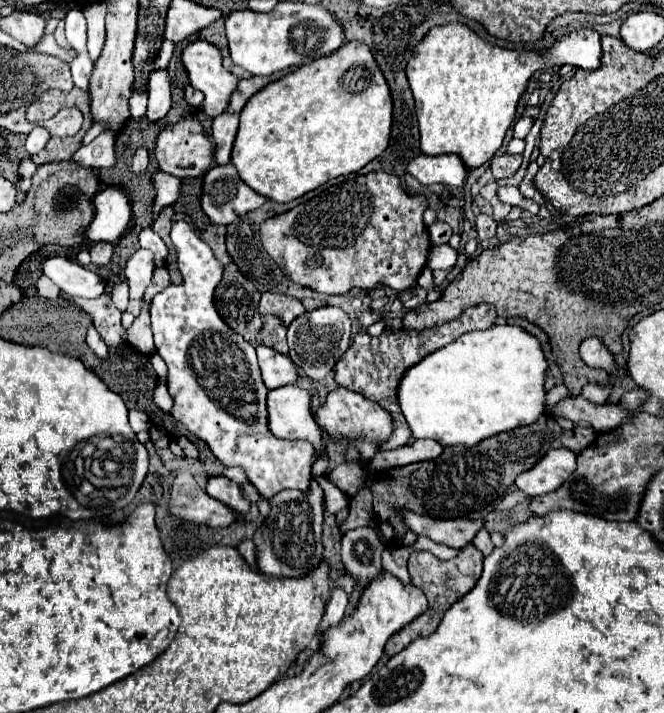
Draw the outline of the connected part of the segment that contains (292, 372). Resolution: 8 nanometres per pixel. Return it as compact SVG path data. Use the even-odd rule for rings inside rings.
M259 345L257 347L257 357L259 357L259 367L263 375L263 383L267 389L291 385L297 379L297 367L287 355L281 355L273 351L271 347Z

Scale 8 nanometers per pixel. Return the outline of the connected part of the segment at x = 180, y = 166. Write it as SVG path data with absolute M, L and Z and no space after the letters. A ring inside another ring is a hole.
M185 115L175 125L167 125L159 131L157 143L155 143L155 159L159 163L159 169L167 175L175 177L201 177L213 167L213 141L205 133L203 125L195 115Z

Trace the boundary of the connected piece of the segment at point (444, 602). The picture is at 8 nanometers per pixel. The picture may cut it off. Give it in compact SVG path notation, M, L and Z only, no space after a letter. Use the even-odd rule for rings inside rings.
M465 545L457 557L449 559L449 561L441 561L437 559L433 553L427 553L427 551L421 551L421 553L413 553L411 559L409 559L409 575L411 575L411 583L415 583L427 597L429 601L429 609L427 613L423 613L421 617L417 617L411 625L407 625L405 629L401 629L399 633L395 633L389 641L387 641L387 647L385 647L385 653L387 655L397 655L399 651L403 651L413 639L417 637L427 637L431 633L435 633L435 629L439 627L443 615L447 613L447 609L451 609L453 603L457 603L463 595L467 595L477 579L481 577L481 571L483 571L483 555L475 549L475 545Z

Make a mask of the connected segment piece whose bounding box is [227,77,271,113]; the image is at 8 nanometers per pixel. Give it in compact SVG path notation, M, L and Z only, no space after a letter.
M251 77L251 79L243 79L239 81L237 85L237 91L233 93L231 97L231 105L227 107L227 111L235 113L235 111L241 111L245 107L245 103L251 99L251 95L255 95L263 85L267 85L271 79L269 77Z

